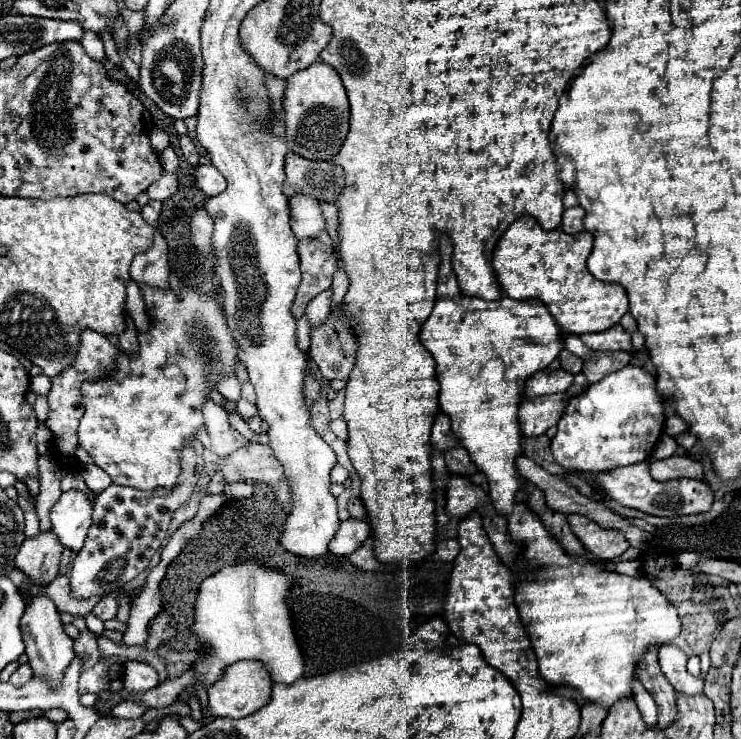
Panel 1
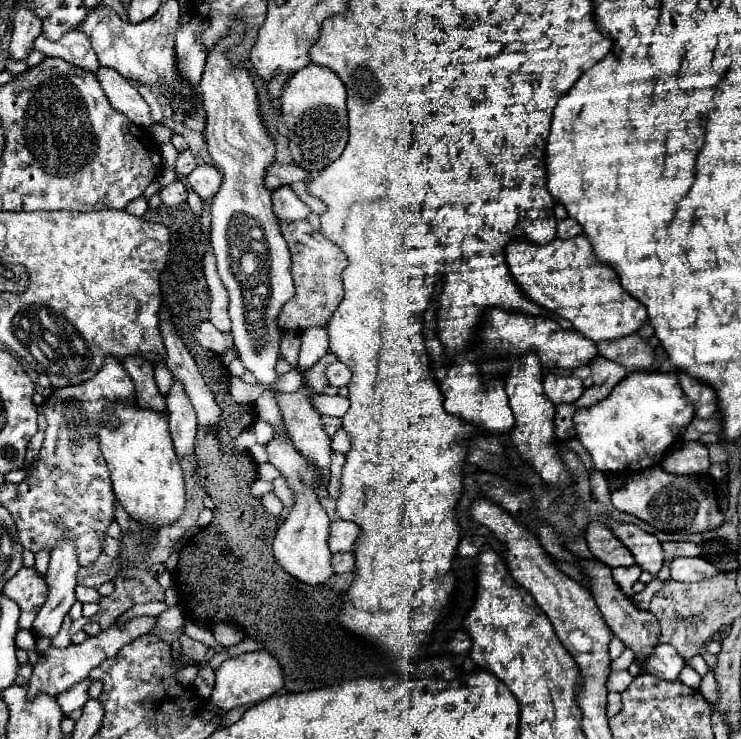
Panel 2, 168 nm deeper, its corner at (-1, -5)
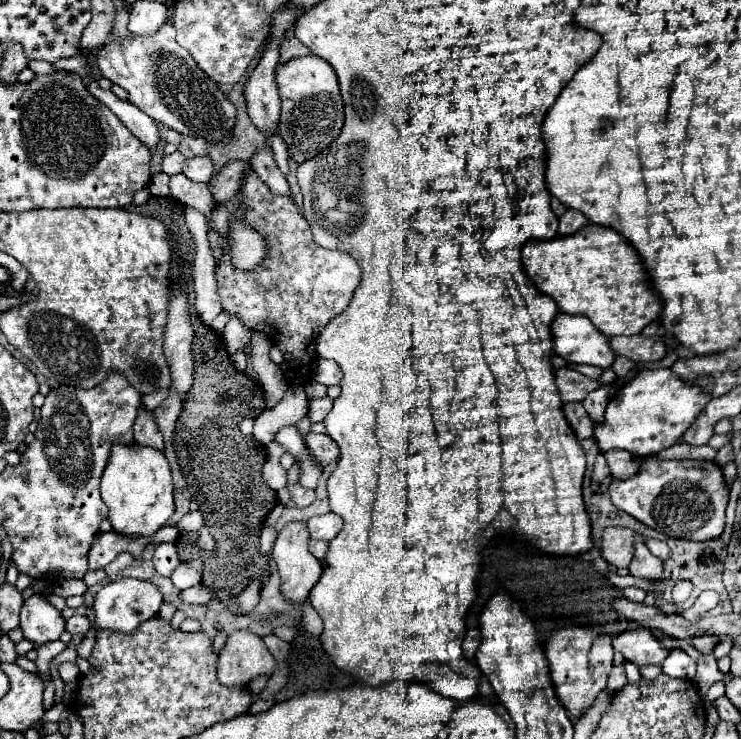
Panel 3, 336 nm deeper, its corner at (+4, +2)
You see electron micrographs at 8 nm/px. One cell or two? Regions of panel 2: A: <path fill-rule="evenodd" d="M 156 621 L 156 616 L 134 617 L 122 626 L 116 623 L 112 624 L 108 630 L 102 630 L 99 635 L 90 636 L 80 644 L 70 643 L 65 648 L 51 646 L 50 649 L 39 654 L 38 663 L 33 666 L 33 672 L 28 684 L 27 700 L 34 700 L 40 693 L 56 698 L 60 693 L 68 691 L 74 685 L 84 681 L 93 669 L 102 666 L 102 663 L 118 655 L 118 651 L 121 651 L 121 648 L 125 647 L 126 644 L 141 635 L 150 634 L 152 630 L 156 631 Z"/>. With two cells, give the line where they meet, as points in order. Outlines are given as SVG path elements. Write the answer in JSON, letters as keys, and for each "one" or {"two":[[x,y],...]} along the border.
{"A":"one"}

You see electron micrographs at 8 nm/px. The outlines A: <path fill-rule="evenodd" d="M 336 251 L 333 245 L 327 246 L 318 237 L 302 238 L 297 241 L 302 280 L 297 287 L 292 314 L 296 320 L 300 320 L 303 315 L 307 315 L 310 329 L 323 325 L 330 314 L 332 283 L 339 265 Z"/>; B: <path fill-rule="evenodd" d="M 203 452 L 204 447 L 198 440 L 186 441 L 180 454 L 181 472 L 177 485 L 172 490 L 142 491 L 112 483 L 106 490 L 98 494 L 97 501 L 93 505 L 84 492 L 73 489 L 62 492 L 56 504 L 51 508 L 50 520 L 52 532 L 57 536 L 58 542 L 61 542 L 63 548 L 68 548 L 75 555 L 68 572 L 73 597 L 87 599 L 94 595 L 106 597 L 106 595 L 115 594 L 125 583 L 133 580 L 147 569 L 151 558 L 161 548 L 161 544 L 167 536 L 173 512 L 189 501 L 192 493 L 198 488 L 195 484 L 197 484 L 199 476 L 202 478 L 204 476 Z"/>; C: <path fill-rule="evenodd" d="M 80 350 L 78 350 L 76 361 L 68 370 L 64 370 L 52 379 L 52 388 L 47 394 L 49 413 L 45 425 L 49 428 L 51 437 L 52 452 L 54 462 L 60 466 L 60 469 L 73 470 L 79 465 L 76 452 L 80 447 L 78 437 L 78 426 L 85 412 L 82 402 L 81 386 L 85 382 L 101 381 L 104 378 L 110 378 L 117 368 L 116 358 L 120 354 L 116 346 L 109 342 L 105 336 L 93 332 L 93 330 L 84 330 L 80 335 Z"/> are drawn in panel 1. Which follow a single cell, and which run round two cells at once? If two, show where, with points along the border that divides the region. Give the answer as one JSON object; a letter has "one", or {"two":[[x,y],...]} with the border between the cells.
{"A":{"two":[[330,289],[319,293],[307,305],[307,314]]},"B":{"two":[[92,505],[91,523],[84,543],[76,555]]},"C":"one"}

